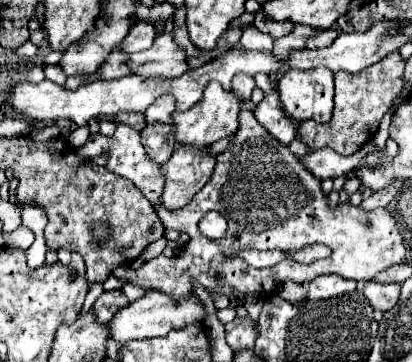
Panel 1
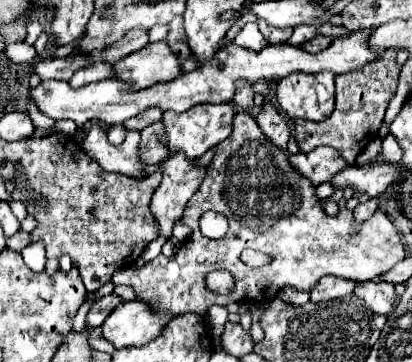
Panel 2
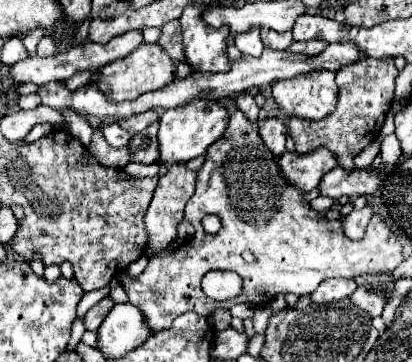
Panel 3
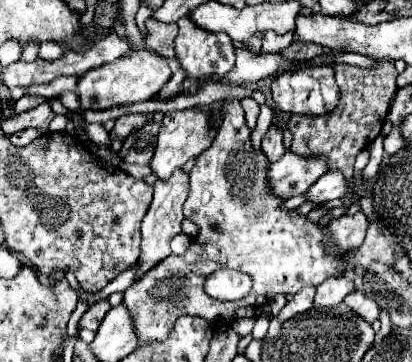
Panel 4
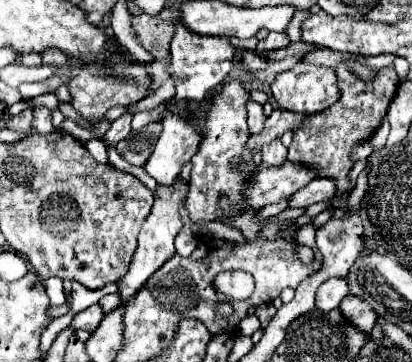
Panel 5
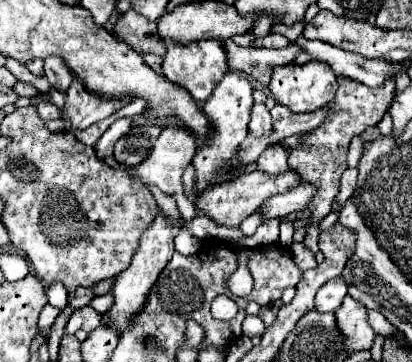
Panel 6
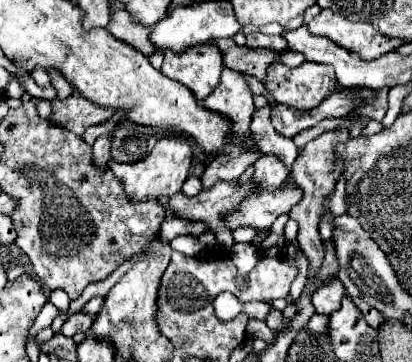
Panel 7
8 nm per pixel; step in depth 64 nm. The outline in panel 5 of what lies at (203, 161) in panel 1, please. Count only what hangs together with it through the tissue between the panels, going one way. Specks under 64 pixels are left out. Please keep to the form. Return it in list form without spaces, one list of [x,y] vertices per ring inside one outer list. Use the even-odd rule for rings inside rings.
[[[180,180],[180,184],[176,184],[176,188],[158,188],[156,190],[156,200],[154,200],[154,208],[148,216],[148,220],[142,224],[140,236],[138,236],[138,248],[134,252],[130,270],[118,280],[118,296],[122,300],[120,306],[126,306],[138,292],[140,288],[146,286],[146,282],[152,278],[152,274],[156,270],[160,270],[172,256],[174,256],[174,238],[182,228],[180,216],[178,216],[178,206],[186,200],[186,192],[188,186]]]

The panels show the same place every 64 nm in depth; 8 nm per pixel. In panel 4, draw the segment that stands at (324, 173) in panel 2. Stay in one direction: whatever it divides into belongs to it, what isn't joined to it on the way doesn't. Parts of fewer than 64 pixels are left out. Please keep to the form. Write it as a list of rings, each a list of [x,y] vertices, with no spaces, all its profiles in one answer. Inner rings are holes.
[[[286,152],[278,162],[268,166],[270,194],[276,198],[304,194],[326,170],[324,158],[302,158]]]

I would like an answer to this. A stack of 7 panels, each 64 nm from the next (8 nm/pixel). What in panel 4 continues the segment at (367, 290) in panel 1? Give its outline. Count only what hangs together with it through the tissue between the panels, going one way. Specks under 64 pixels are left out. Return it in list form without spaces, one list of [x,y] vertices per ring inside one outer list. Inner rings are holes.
[[[352,292],[344,298],[344,304],[348,308],[352,308],[352,312],[356,312],[362,320],[366,320],[368,324],[372,324],[374,320],[378,320],[378,314],[380,314],[380,308],[374,300],[370,300],[368,296],[364,296],[362,292]]]

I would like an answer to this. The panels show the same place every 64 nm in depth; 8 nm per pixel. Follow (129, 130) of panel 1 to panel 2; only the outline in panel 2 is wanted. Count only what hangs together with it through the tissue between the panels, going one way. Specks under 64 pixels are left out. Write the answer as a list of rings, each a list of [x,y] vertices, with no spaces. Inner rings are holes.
[[[94,122],[88,132],[88,138],[82,142],[82,148],[108,172],[120,172],[132,178],[142,178],[144,164],[138,162],[138,144],[140,134],[130,130],[120,146],[112,146],[106,140],[104,130]]]

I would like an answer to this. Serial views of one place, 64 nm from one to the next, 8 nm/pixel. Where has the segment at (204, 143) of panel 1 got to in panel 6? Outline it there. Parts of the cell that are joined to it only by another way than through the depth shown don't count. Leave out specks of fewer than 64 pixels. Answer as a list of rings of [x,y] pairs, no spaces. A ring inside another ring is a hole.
[[[178,126],[176,128],[164,128],[162,134],[160,134],[160,138],[156,140],[156,144],[152,148],[152,154],[144,162],[140,162],[136,166],[128,166],[128,164],[116,162],[113,156],[106,158],[105,162],[108,166],[112,166],[114,170],[128,172],[128,176],[132,180],[138,180],[146,188],[150,188],[150,184],[158,186],[164,194],[175,198],[182,218],[184,220],[192,220],[192,218],[197,216],[197,211],[193,201],[184,194],[182,175],[184,170],[186,170],[186,166],[192,162],[192,158],[196,154],[196,144],[194,142],[196,142],[194,134],[190,130],[186,130],[186,128],[178,128]],[[186,228],[181,229],[174,238],[175,250],[184,256],[196,254],[203,246],[202,244],[202,241],[194,237]]]

